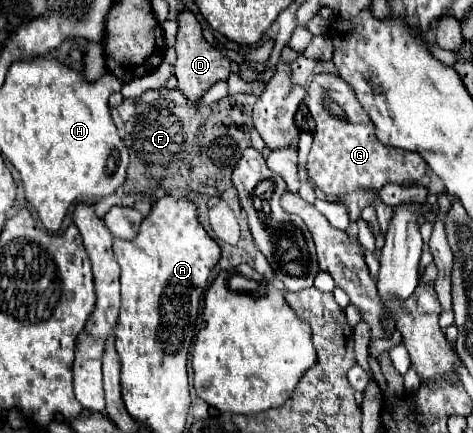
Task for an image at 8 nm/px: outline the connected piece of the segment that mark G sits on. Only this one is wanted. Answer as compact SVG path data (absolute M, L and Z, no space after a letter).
M323 72L323 74L313 76L313 80L307 84L305 104L317 124L317 130L313 134L313 146L309 152L309 176L315 180L319 190L323 190L325 194L339 196L337 202L343 202L349 208L351 222L355 222L361 216L361 210L373 202L375 192L379 192L387 182L407 186L407 184L413 184L419 178L423 178L423 174L427 170L425 160L417 152L381 144L375 136L375 126L373 126L369 114L365 112L365 108L359 104L353 88L347 82L343 82L343 78L339 78L337 74Z

